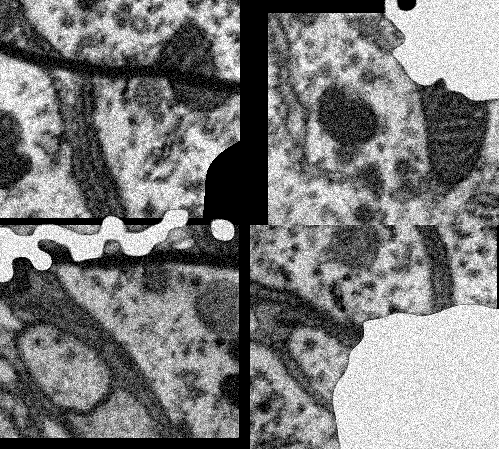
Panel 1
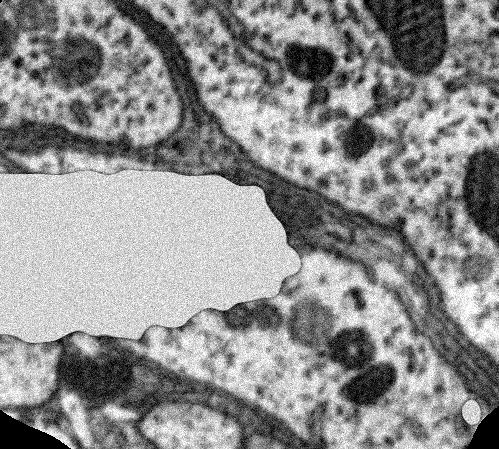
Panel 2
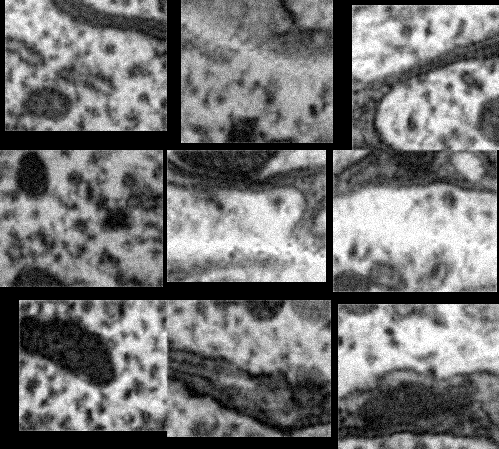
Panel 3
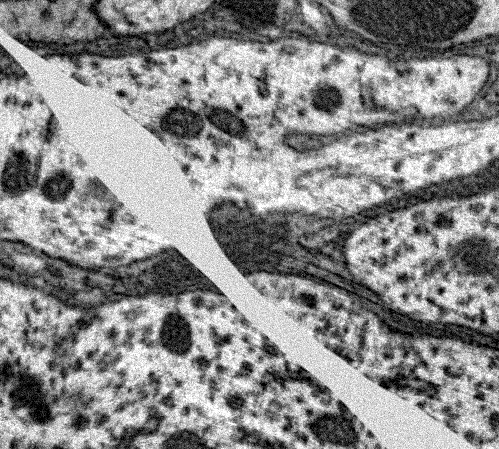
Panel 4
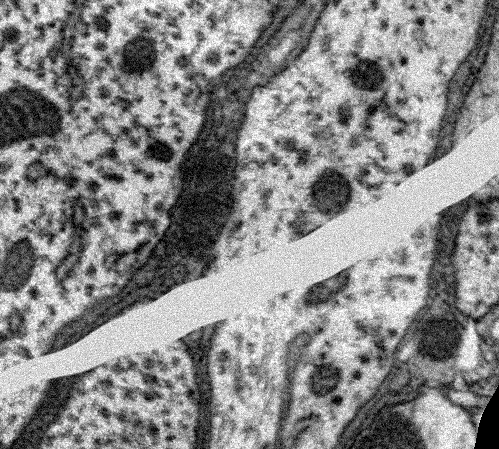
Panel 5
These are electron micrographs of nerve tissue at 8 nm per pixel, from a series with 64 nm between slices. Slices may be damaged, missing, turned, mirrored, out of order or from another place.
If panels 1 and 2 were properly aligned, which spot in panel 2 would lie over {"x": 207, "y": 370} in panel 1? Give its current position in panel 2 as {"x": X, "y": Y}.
{"x": 319, "y": 385}

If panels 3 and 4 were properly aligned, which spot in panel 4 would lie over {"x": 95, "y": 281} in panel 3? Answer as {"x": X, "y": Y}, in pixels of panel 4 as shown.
{"x": 239, "y": 445}

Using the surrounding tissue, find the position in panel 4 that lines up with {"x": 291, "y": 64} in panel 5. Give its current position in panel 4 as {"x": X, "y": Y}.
{"x": 32, "y": 252}

